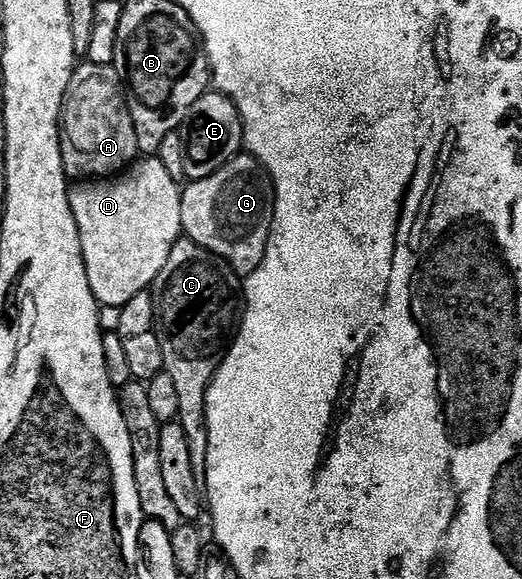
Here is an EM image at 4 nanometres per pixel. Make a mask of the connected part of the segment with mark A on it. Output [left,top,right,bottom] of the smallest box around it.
[60,62,139,182]

